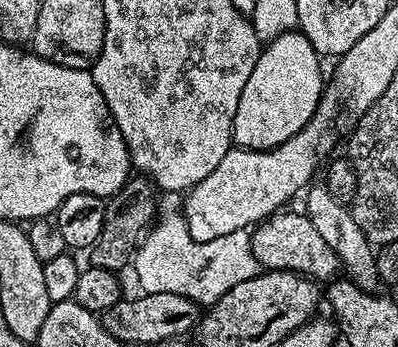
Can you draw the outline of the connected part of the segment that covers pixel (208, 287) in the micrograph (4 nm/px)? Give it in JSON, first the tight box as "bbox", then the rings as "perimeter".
{"bbox":[131,217,263,305],"perimeter":[[[177,217],[174,223],[159,223],[145,232],[131,260],[131,271],[137,274],[142,292],[177,293],[195,304],[211,305],[219,301],[223,293],[243,281],[251,281],[263,270],[252,251],[248,230],[227,233],[227,237],[215,237],[215,241],[200,243],[191,237],[184,218]]]}

